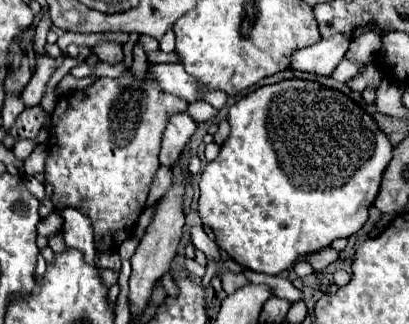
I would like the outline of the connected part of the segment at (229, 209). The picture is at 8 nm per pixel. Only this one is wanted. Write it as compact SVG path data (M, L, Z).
M281 80L277 84L263 86L263 88L255 90L255 92L251 92L251 94L247 94L245 98L237 100L229 108L229 124L231 124L231 134L225 140L225 144L221 146L219 156L213 162L209 162L205 166L205 170L203 170L203 174L201 174L201 182L199 182L199 190L201 190L201 194L199 194L199 216L201 216L203 224L207 224L213 230L217 246L221 250L225 250L231 260L235 260L243 268L249 268L249 270L255 270L255 272L279 274L279 272L291 268L297 258L305 258L307 254L329 246L333 240L349 238L351 234L361 230L361 226L367 222L369 206L373 204L373 200L375 200L375 196L379 192L381 176L383 176L385 166L391 160L393 146L391 146L389 138L377 128L375 120L367 112L363 112L353 100L349 100L341 92L335 92L335 90L329 90L325 86L319 86L317 82Z

